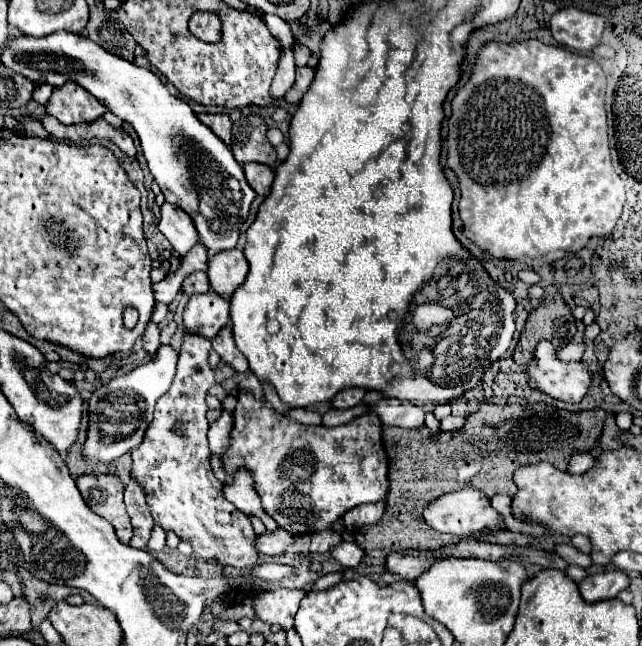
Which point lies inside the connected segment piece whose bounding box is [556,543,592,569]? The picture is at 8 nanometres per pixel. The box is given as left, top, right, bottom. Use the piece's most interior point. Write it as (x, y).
(574, 557)

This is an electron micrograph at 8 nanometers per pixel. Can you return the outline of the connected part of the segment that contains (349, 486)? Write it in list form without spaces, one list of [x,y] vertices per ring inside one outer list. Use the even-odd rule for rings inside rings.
[[[242,389],[238,395],[238,407],[234,415],[232,445],[224,453],[222,463],[226,471],[236,471],[246,467],[252,471],[256,481],[256,491],[262,497],[264,511],[290,533],[314,533],[330,529],[346,511],[362,503],[378,503],[388,499],[388,455],[382,445],[382,423],[376,413],[368,411],[346,425],[324,427],[324,425],[302,425],[276,413],[274,407],[256,399],[252,391]]]

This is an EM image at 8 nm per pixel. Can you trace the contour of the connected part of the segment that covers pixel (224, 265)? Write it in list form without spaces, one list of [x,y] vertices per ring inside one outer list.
[[[240,249],[220,251],[208,259],[208,279],[210,289],[216,295],[230,299],[232,293],[246,281],[248,261]]]

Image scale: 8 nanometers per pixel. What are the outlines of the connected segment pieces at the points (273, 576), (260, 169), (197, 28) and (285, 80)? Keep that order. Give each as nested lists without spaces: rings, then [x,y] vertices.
[[[262,563],[254,569],[254,575],[260,579],[270,579],[270,581],[278,581],[282,577],[286,577],[290,573],[292,567],[288,565],[276,565],[276,563]]]
[[[248,163],[248,165],[244,165],[244,175],[246,175],[248,185],[252,185],[252,189],[256,191],[256,195],[266,197],[270,193],[270,185],[274,181],[274,171],[268,165]]]
[[[194,13],[190,19],[190,31],[206,43],[216,43],[222,37],[220,19],[214,13]]]
[[[284,49],[280,63],[278,63],[278,71],[270,85],[272,99],[282,99],[284,93],[294,85],[294,69],[296,69],[296,65],[294,65],[294,57],[292,57],[292,49]]]

